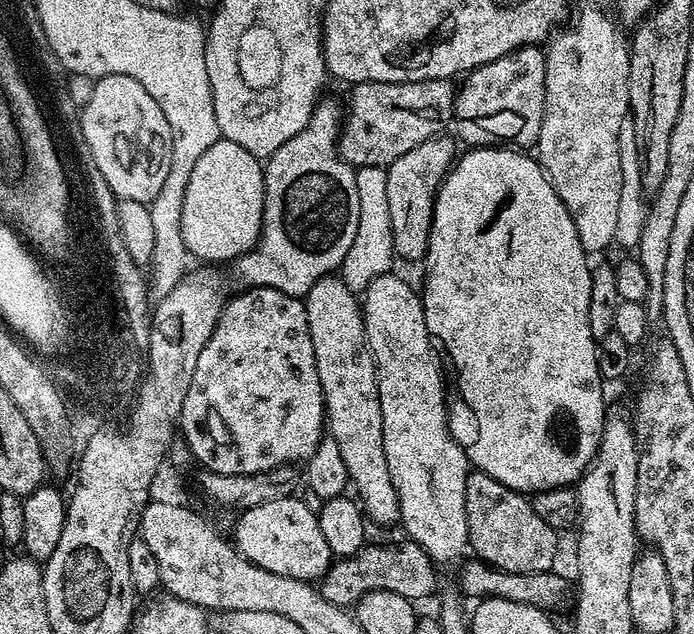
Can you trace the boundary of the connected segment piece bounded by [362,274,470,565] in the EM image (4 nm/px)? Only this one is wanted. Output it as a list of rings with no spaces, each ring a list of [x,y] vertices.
[[[389,274],[386,276],[379,276],[378,278],[374,278],[374,282],[370,282],[368,287],[364,289],[362,293],[362,311],[364,314],[364,337],[368,339],[368,351],[372,353],[372,361],[376,363],[376,381],[378,382],[378,394],[380,395],[380,405],[382,406],[382,426],[384,427],[384,449],[386,450],[386,460],[388,465],[390,466],[390,474],[392,475],[392,481],[396,483],[396,493],[400,496],[400,517],[402,519],[402,525],[404,524],[404,528],[409,532],[411,539],[422,546],[422,550],[424,553],[433,560],[437,565],[440,564],[452,564],[457,560],[457,562],[463,561],[465,559],[466,553],[469,551],[470,545],[468,542],[468,522],[466,520],[466,482],[468,481],[468,477],[470,475],[470,463],[467,458],[467,454],[465,454],[462,446],[451,436],[451,430],[448,428],[448,403],[449,401],[446,399],[446,372],[442,367],[440,369],[440,364],[442,366],[441,357],[438,355],[436,357],[436,352],[432,349],[432,344],[434,345],[433,337],[428,334],[428,327],[426,326],[426,318],[424,317],[424,302],[419,291],[416,292],[411,288],[410,285],[407,284],[406,281],[403,280],[402,277],[396,276],[397,274]]]

